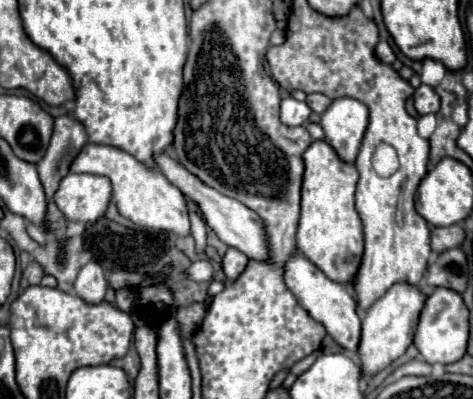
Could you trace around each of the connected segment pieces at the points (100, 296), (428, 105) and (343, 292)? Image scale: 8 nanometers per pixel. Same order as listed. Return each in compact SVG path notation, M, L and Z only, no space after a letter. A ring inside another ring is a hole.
M92 260L88 264L82 266L78 278L76 278L76 284L74 284L74 290L76 294L88 302L88 304L100 304L104 300L104 294L106 294L106 274L104 274L104 268Z
M420 84L416 88L416 92L414 92L414 106L416 106L416 110L418 110L420 116L424 116L424 114L436 114L440 110L440 98L434 92L432 86Z
M292 256L286 264L286 274L284 280L288 284L288 288L294 292L294 296L298 298L298 302L308 310L308 314L322 322L326 332L346 350L356 350L358 348L358 340L360 340L360 318L356 314L356 298L352 294L352 288L346 284L338 284L334 280L330 280L324 272L320 272L320 268L316 268L308 258L300 256Z

